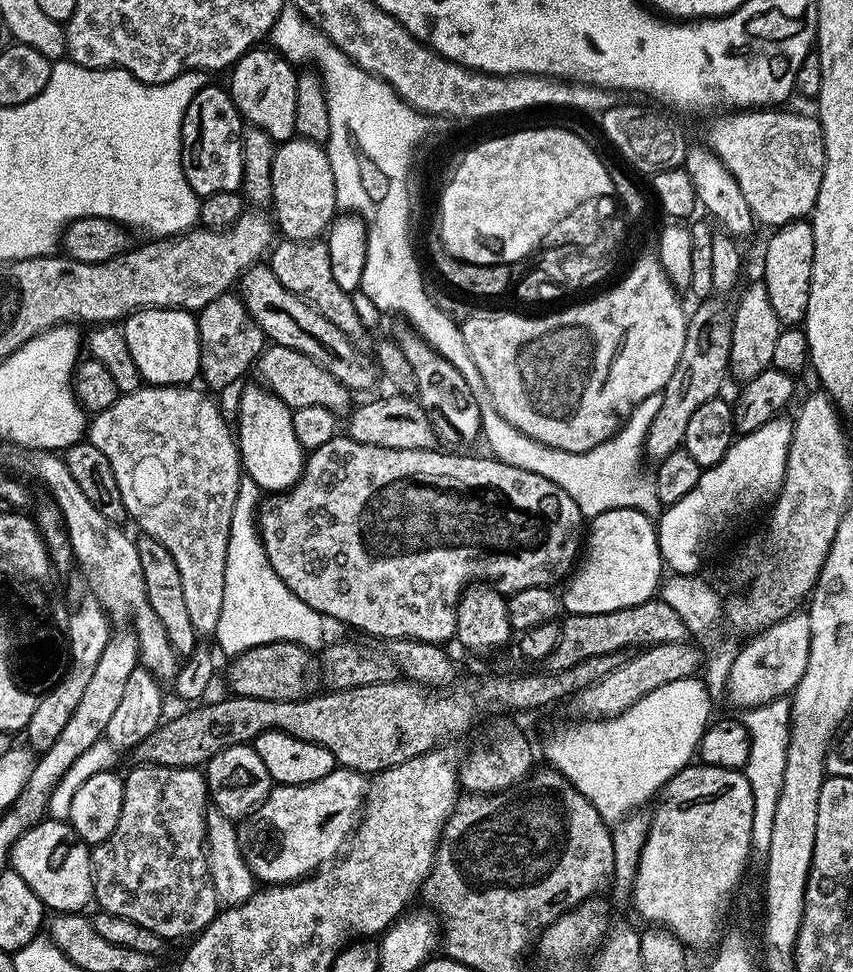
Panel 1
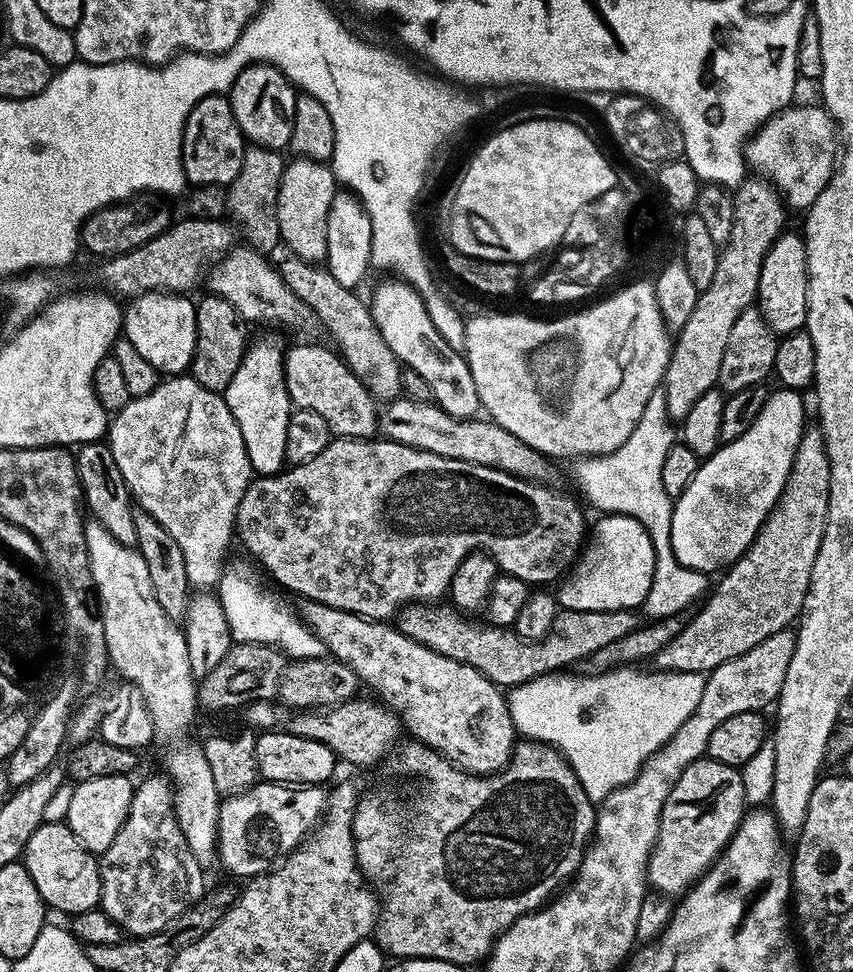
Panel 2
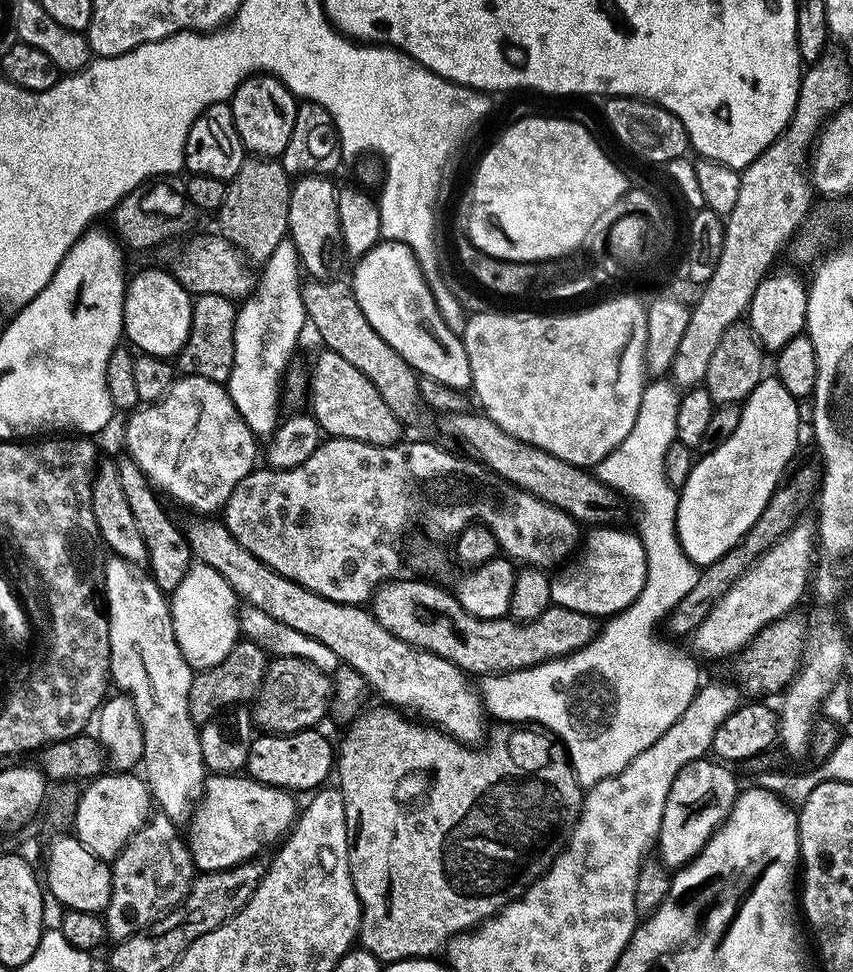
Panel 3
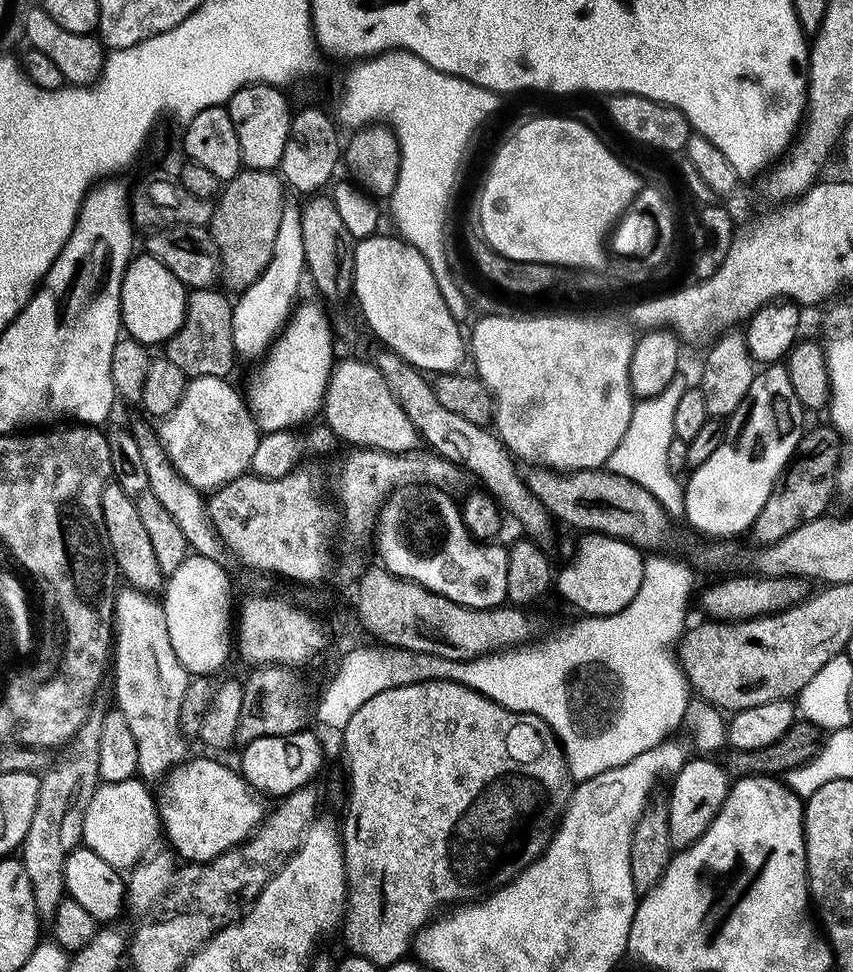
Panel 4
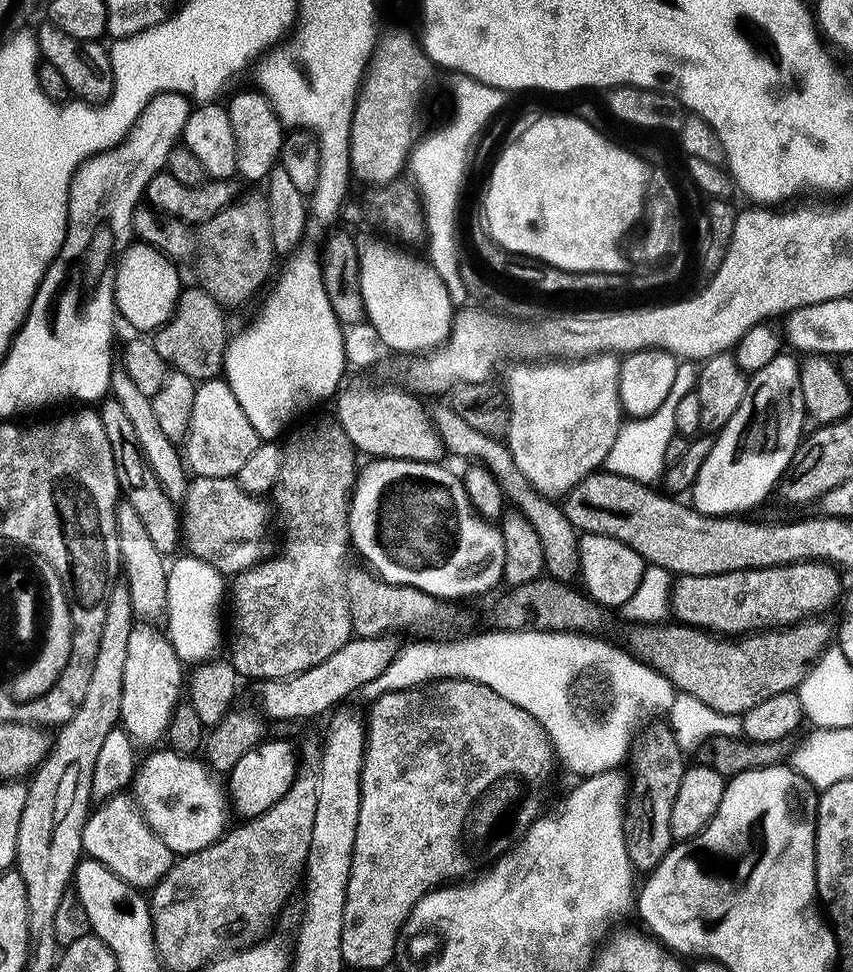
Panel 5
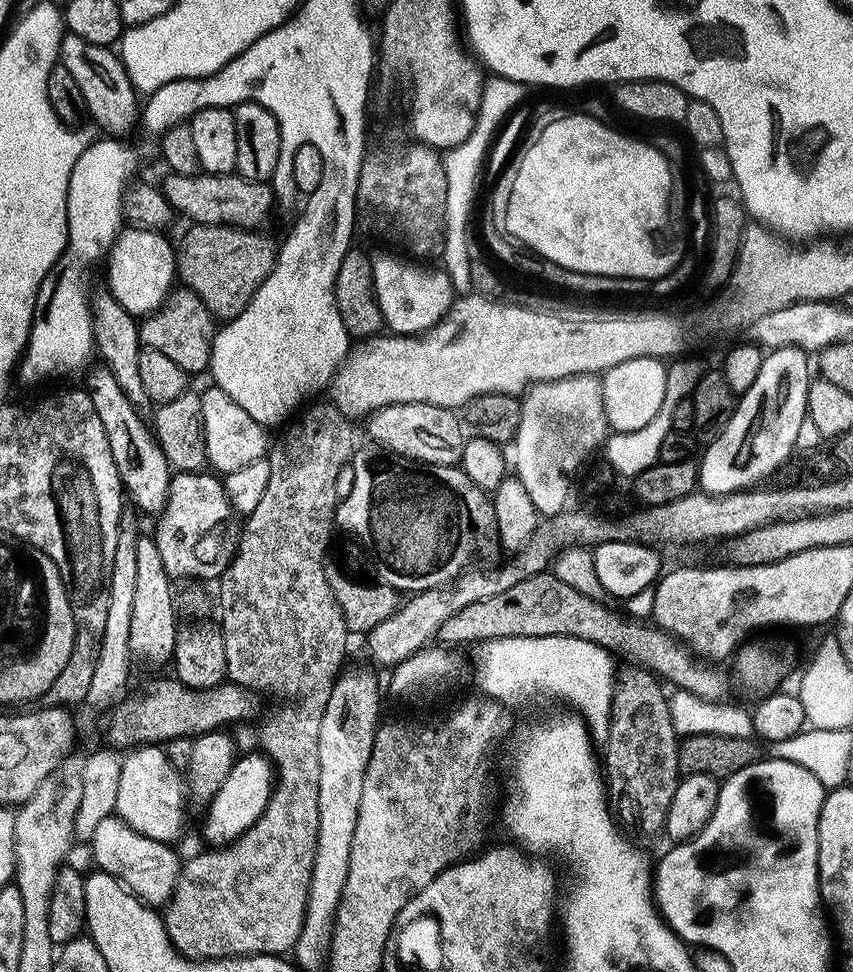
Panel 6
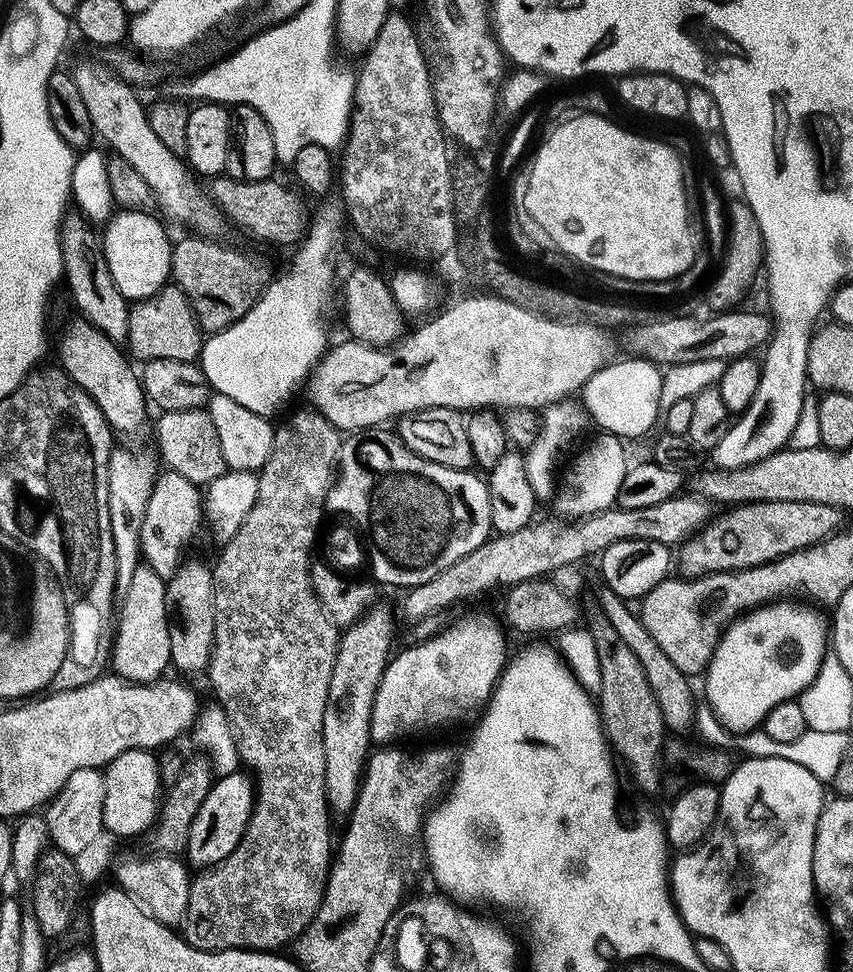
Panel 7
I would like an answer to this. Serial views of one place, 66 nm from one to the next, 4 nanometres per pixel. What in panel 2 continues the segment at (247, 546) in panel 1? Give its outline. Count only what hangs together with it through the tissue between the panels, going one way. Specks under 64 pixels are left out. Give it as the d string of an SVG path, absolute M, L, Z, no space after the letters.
M231 570L225 571L220 577L218 599L233 641L270 644L273 648L279 648L285 657L297 660L323 660L329 655L328 647L312 633L297 613L295 616L286 605L259 592L250 581L239 580Z

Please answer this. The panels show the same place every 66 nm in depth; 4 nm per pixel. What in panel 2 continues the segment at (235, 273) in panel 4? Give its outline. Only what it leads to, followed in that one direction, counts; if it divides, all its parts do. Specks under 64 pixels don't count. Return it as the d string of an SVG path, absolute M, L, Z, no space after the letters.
M247 145L243 152L242 170L238 178L227 187L228 210L244 224L247 240L253 247L265 254L272 254L279 242L282 242L280 223L276 216L277 200L280 194L281 177L284 174L285 161L275 149L260 145Z

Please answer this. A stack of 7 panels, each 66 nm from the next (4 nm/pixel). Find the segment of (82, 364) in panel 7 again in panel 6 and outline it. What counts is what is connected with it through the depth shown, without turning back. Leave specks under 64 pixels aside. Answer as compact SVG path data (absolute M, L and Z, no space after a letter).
M99 366L89 374L86 391L94 402L94 410L98 410L98 418L102 418L106 442L110 442L110 454L114 454L114 466L118 466L127 499L129 496L146 515L159 517L168 501L168 485L174 476L149 421L148 424L144 421L145 417L133 406L130 398L126 398L122 386L118 386L118 378L114 378L111 369L105 366Z

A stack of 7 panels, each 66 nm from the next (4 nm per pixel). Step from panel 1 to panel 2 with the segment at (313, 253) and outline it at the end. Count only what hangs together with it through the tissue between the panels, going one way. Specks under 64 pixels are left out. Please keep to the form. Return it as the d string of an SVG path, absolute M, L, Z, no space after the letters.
M289 254L281 264L278 264L280 277L294 290L298 298L310 306L313 317L328 331L333 340L335 351L339 353L350 371L366 386L366 390L377 402L391 402L401 395L402 365L400 359L386 346L386 338L378 330L376 320L372 316L371 307L359 300L353 289L342 286L328 269L316 262L300 259L295 254Z

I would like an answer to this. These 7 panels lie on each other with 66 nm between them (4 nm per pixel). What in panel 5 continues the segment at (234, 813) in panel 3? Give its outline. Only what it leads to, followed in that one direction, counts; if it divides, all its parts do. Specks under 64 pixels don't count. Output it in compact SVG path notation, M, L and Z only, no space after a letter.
M160 750L149 751L152 753L145 760L143 757L139 761L130 785L131 795L145 822L154 830L154 834L158 834L158 838L162 838L162 842L166 842L168 849L177 857L188 856L191 852L201 852L206 846L215 844L229 827L230 797L225 785L221 781L220 784L216 781L219 779L213 775L203 759L180 756L171 750L156 751Z

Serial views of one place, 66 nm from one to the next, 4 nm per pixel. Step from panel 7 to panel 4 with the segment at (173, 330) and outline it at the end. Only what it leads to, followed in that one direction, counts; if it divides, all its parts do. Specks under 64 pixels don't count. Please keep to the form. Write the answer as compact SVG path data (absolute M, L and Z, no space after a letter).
M210 287L193 288L188 292L182 326L162 348L162 355L170 362L174 362L174 366L178 366L178 370L182 370L189 378L193 376L231 377L233 375L232 367L235 366L236 360L238 361L238 353L234 346L234 326L232 325L233 301L227 300L222 293L216 291L215 287Z

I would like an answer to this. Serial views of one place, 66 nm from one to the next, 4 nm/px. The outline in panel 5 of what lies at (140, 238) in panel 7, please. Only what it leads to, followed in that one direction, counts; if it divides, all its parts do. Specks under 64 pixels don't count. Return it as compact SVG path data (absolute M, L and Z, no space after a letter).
M133 242L120 256L116 264L116 281L114 282L114 298L116 299L116 311L121 321L125 320L132 328L137 328L137 333L151 334L161 328L172 316L176 303L182 291L180 284L180 272L177 265L166 253L158 251L154 246Z

